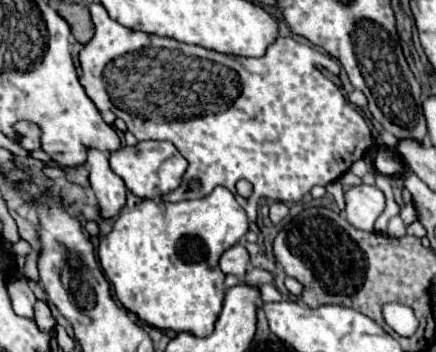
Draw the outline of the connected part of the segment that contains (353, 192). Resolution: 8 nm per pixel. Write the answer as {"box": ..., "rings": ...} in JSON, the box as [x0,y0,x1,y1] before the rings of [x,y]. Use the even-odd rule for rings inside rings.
{"box":[345,186,385,230],"rings":[[[351,186],[345,192],[345,218],[361,230],[373,230],[373,222],[385,208],[385,194],[377,186]]]}

